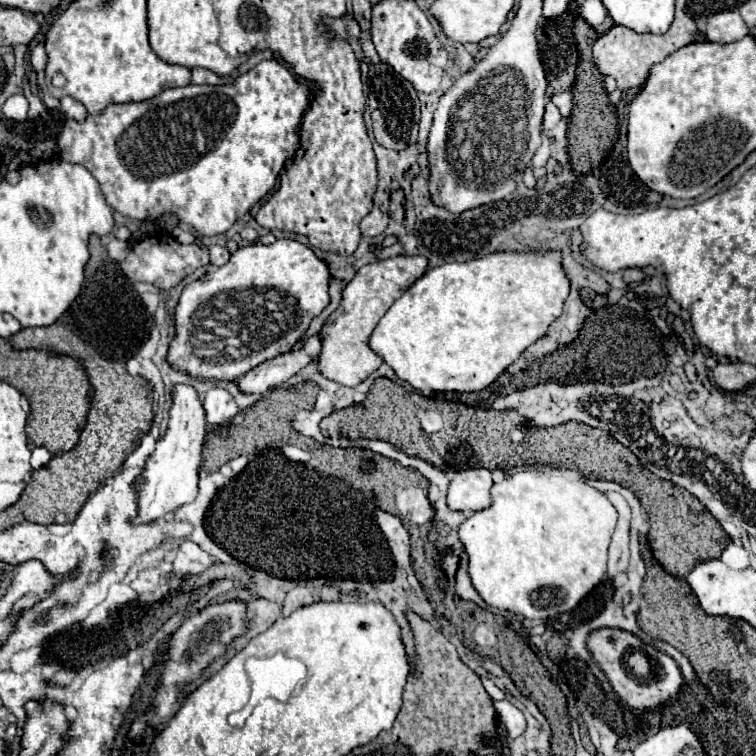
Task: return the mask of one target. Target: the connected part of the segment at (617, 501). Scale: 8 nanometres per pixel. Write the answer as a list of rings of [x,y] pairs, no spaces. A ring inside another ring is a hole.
[[[606,492],[606,498],[618,510],[618,524],[614,528],[612,542],[610,542],[610,554],[608,554],[608,576],[614,578],[616,574],[626,570],[628,558],[630,558],[630,536],[628,536],[630,508],[618,492]]]

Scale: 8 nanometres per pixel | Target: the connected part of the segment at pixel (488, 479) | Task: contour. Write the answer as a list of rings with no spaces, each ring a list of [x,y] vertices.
[[[488,468],[460,470],[450,482],[448,508],[462,512],[476,512],[490,504],[492,476]]]

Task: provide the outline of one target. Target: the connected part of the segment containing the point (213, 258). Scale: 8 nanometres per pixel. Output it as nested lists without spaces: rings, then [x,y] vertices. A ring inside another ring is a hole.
[[[214,244],[208,248],[210,252],[210,264],[212,266],[224,266],[228,260],[230,260],[230,252],[226,246],[220,246],[220,244]]]

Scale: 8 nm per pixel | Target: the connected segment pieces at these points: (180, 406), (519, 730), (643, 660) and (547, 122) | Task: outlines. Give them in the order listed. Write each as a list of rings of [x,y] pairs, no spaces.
[[[176,384],[172,388],[170,422],[166,434],[156,442],[154,452],[146,458],[144,472],[134,480],[134,492],[138,498],[138,514],[132,524],[150,524],[168,514],[174,514],[180,506],[190,504],[198,494],[198,468],[202,462],[202,444],[206,436],[206,410],[198,392],[188,384]]]
[[[502,700],[502,702],[494,702],[494,708],[496,708],[496,712],[498,712],[500,722],[508,728],[508,736],[510,736],[512,740],[516,740],[518,736],[524,734],[526,720],[524,720],[522,712],[520,712],[514,704],[510,704],[508,700]]]
[[[632,652],[632,654],[630,654],[628,666],[630,666],[630,670],[632,670],[636,676],[640,676],[640,678],[642,678],[642,676],[648,676],[650,670],[652,670],[650,660],[648,660],[644,654],[640,654],[640,652]]]
[[[548,102],[546,104],[546,114],[544,114],[544,130],[550,130],[550,128],[554,128],[558,122],[562,120],[562,114],[560,114],[560,110],[552,104],[552,102]]]

